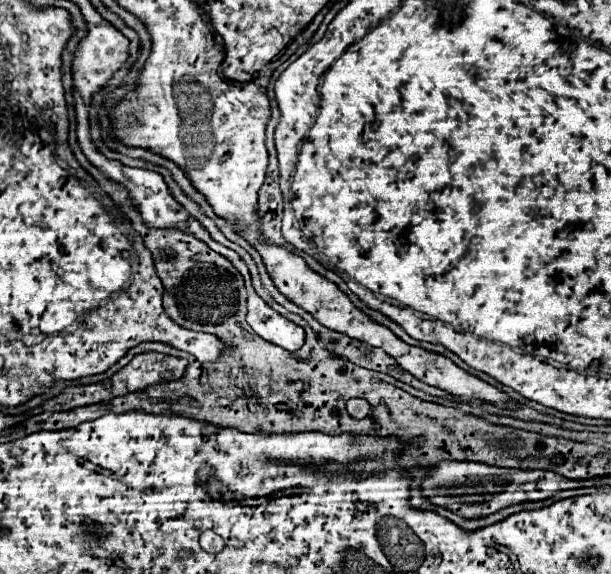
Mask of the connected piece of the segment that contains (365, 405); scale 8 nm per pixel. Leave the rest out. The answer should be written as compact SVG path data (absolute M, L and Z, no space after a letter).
M351 398L347 402L347 412L349 412L349 416L361 420L361 418L365 418L369 414L369 402L361 400L361 398Z

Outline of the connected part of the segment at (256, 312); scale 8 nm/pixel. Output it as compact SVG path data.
M243 276L247 288L247 324L263 340L281 346L283 350L299 350L305 344L305 332L301 326L289 322L273 308L269 308L253 290L251 280Z

